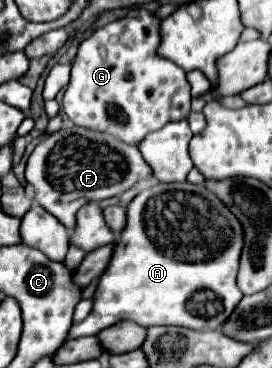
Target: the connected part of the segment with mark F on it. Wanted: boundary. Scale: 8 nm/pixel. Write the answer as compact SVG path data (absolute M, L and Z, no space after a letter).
M80 126L58 130L44 138L26 164L26 180L34 186L34 200L54 214L70 232L74 230L74 216L82 204L120 196L148 176L152 176L152 170L136 146Z

